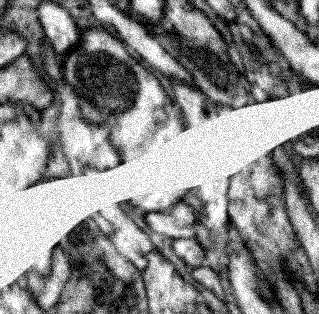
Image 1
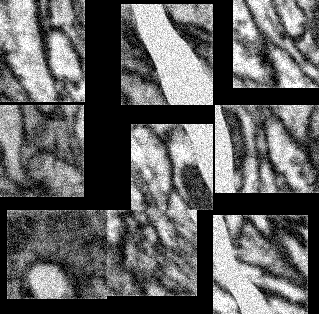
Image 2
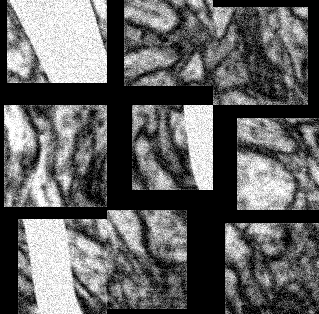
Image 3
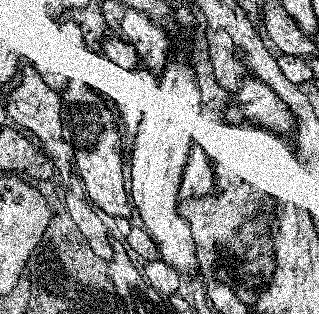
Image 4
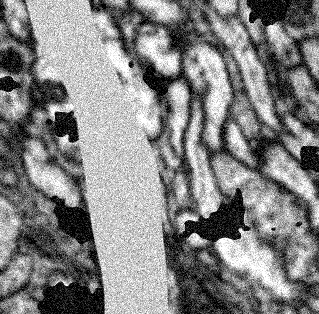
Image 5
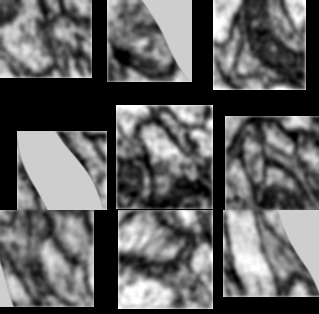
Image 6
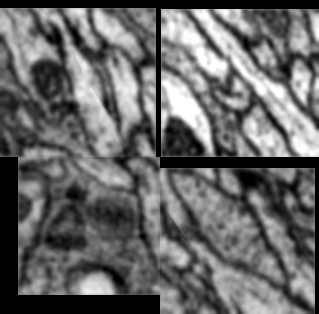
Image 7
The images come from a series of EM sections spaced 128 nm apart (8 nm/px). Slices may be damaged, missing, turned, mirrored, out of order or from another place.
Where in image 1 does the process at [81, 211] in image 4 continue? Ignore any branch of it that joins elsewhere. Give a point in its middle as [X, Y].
[134, 245]

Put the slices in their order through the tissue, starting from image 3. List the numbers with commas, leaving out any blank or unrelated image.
3, 1, 6, 4, 5, 7, 2

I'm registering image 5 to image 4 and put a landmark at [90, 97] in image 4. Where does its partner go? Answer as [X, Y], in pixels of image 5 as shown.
[125, 55]

